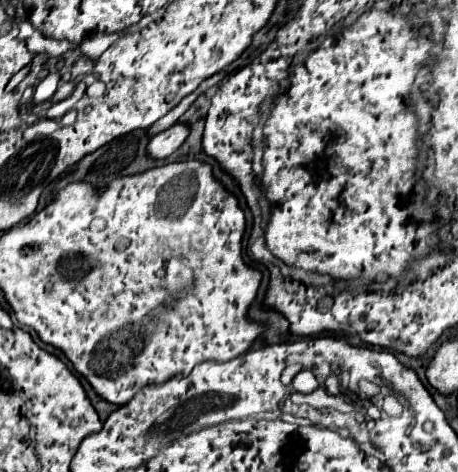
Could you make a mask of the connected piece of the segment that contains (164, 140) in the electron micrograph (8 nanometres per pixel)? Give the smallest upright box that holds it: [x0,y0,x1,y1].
[149,123,189,159]

